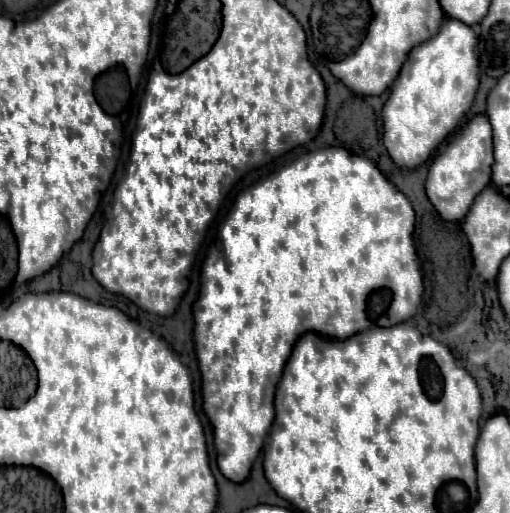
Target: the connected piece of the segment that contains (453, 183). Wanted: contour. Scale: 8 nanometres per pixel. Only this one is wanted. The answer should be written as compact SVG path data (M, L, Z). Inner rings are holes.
M476 116L468 122L468 126L456 136L448 148L432 162L428 180L426 180L426 196L436 208L438 216L446 222L460 222L470 210L474 198L490 184L490 166L492 166L492 128L486 116Z

